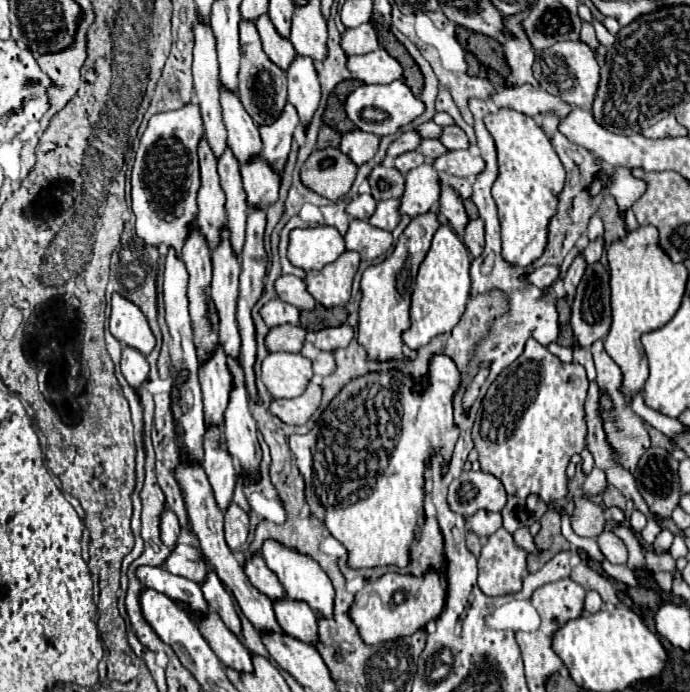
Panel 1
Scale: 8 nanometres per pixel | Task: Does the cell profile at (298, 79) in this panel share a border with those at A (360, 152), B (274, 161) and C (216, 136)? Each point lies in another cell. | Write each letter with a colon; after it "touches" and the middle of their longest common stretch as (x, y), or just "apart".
A: apart
B: touches (295, 110)
C: apart

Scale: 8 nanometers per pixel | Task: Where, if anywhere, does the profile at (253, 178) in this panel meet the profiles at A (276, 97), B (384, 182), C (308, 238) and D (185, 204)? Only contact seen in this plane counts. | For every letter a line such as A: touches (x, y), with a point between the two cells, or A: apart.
A: apart
B: apart
C: apart
D: apart

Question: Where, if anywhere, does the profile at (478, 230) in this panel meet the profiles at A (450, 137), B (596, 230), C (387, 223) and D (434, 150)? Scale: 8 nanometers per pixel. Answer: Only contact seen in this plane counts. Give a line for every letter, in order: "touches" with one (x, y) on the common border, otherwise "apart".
A: apart
B: apart
C: apart
D: apart

